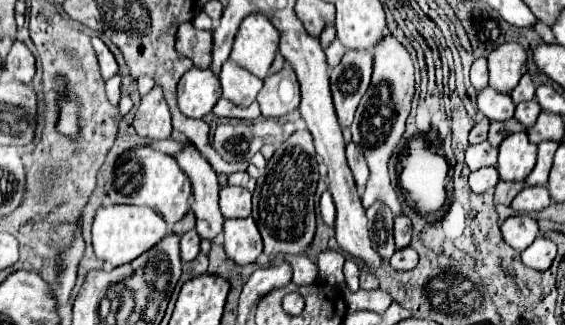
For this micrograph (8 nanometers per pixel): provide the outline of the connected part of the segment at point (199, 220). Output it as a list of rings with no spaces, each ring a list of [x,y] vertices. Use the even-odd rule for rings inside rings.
[[[186,143],[184,151],[176,155],[176,161],[192,183],[192,211],[196,215],[196,231],[202,239],[214,241],[222,233],[224,223],[224,217],[218,209],[220,185],[216,179],[216,171],[190,143]]]

